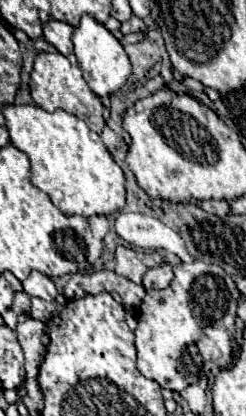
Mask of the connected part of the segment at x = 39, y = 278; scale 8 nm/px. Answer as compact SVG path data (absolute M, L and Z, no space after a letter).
M32 272L32 274L22 282L22 286L24 286L24 292L26 292L28 296L38 296L38 298L48 300L48 302L56 300L58 294L60 294L58 288L54 286L54 282L52 282L48 276L44 276L42 272Z

